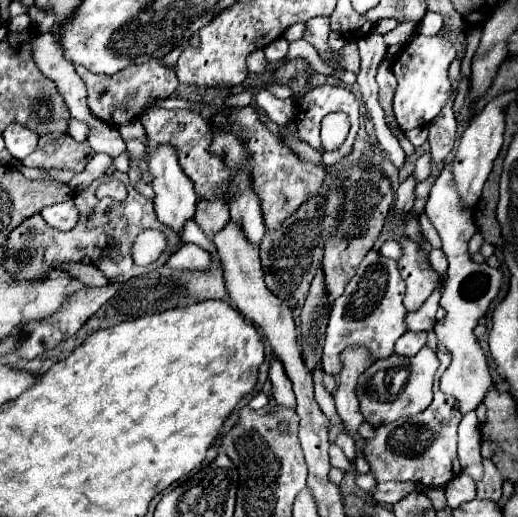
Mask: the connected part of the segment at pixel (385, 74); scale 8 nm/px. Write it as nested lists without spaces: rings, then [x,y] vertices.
[[[383,60],[377,68],[377,84],[379,84],[379,102],[385,110],[385,120],[393,128],[391,100],[393,100],[393,92],[395,92],[395,86],[397,86],[397,78],[395,78],[395,74],[391,70],[391,64],[387,60]]]

